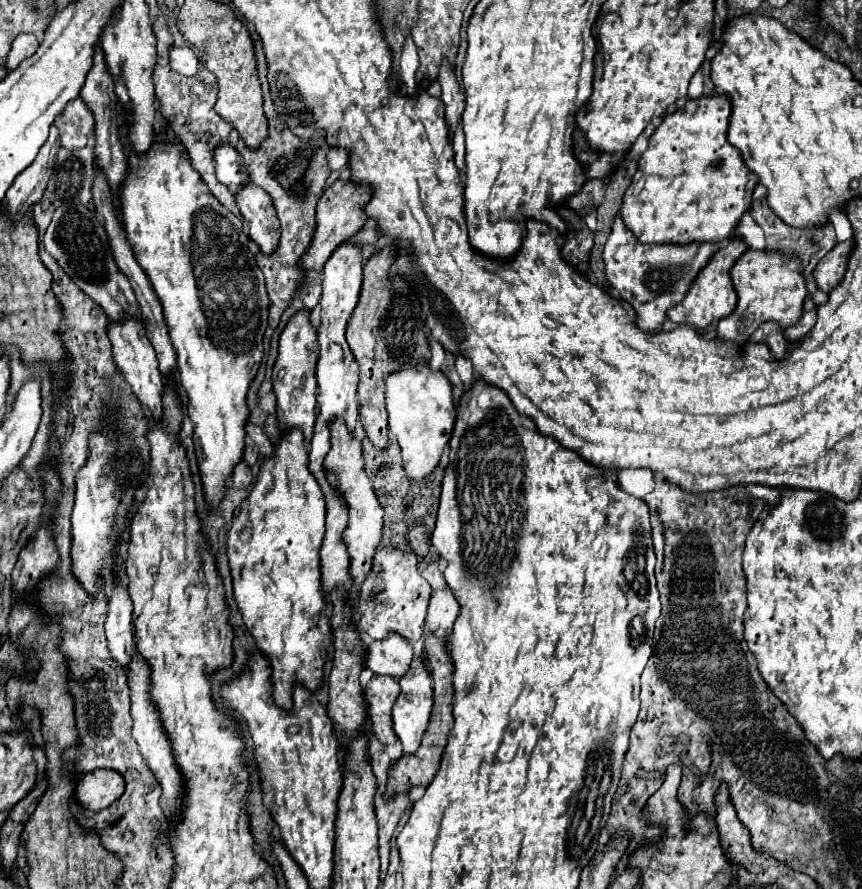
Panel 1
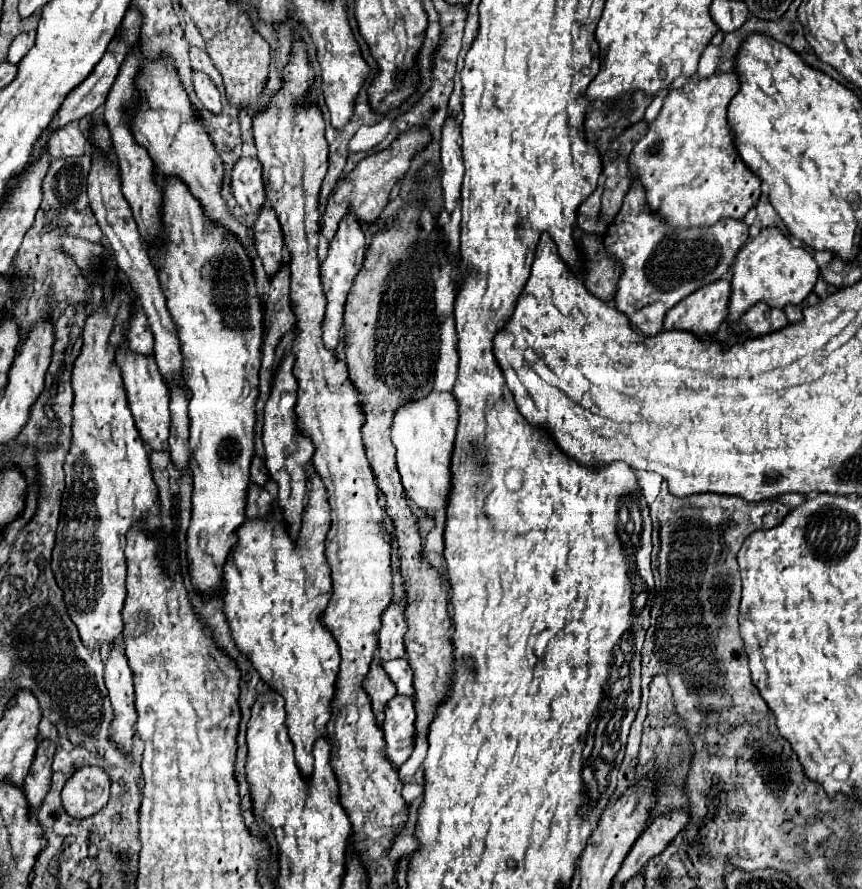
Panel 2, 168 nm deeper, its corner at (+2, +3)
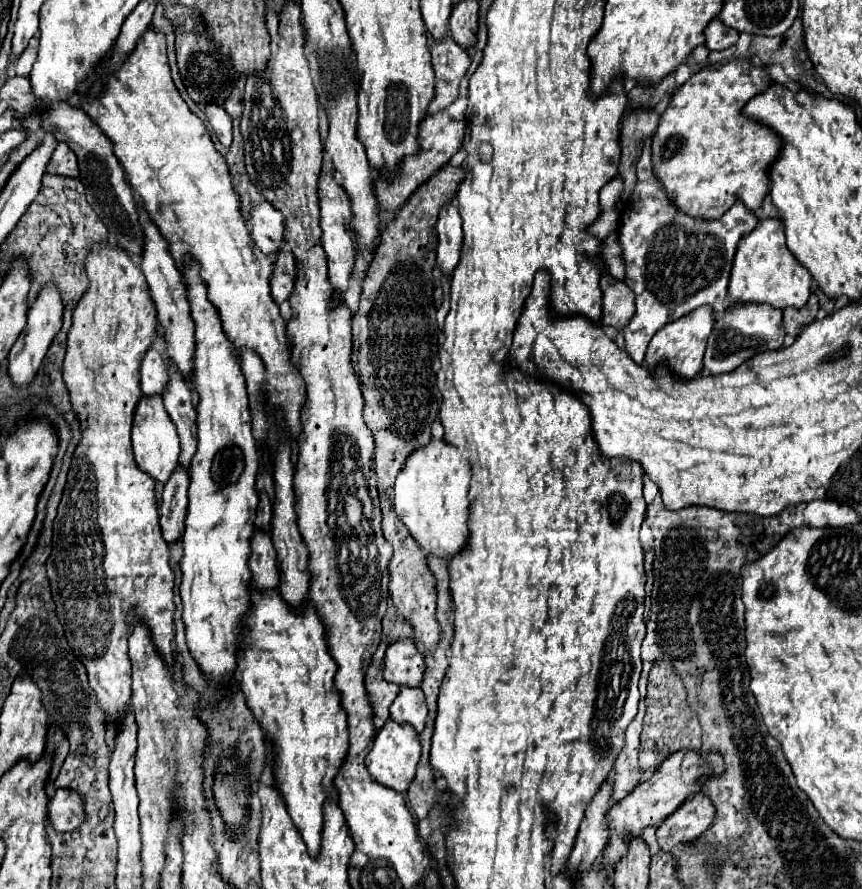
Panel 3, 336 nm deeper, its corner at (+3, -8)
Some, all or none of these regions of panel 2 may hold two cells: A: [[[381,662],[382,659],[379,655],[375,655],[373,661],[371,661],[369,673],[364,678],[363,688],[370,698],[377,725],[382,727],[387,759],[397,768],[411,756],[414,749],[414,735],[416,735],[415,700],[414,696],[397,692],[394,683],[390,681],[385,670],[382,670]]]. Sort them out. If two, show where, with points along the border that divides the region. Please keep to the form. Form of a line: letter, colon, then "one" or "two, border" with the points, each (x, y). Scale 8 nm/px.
A: two, border (397, 693), (384, 707), (382, 726)

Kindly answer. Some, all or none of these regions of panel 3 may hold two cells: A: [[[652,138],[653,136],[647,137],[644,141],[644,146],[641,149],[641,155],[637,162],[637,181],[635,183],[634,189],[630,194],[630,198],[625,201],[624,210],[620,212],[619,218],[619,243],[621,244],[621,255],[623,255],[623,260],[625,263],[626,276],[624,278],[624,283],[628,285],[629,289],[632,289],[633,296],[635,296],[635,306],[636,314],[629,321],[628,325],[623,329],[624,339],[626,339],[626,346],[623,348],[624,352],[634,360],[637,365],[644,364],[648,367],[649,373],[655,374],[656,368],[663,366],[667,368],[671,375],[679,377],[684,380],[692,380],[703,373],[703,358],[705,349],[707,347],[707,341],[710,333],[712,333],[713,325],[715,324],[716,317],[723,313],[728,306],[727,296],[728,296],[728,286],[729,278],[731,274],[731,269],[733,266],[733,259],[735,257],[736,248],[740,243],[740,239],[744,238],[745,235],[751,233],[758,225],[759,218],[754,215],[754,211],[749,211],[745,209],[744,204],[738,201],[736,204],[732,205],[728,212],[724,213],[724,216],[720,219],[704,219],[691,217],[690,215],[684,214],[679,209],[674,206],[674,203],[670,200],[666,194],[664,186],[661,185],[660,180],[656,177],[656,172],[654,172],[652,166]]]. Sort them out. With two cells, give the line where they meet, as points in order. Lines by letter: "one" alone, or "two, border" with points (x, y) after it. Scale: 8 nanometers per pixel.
A: two, border (715, 315), (706, 306), (696, 307), (684, 316), (664, 324), (649, 340), (643, 363)

